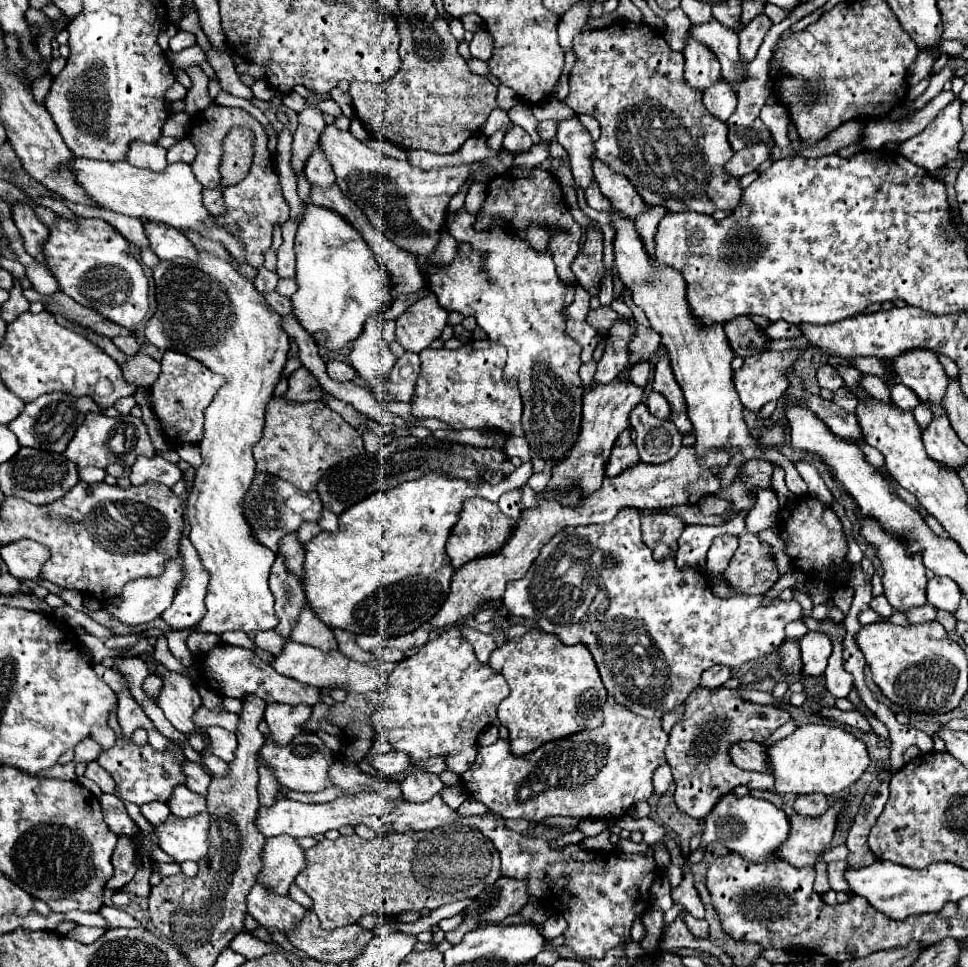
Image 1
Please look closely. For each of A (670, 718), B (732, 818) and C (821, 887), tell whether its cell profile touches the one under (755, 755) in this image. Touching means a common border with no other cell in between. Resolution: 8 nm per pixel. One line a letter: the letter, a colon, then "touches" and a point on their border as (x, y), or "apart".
A: apart
B: apart
C: apart

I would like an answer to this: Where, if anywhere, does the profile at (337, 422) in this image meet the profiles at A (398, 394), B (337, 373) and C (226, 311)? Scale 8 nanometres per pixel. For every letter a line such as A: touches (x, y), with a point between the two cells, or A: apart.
A: apart
B: apart
C: touches (261, 435)

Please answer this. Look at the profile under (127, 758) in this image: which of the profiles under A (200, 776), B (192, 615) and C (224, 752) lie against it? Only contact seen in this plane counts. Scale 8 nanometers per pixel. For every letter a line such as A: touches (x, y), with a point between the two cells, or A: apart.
A: touches (183, 772)
B: apart
C: apart

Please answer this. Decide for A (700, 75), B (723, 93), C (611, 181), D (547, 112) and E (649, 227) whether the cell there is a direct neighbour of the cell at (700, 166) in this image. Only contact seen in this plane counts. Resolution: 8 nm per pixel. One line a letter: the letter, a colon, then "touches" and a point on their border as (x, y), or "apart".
A: touches (685, 79)
B: touches (709, 112)
C: touches (625, 176)
D: touches (569, 107)
E: touches (660, 205)

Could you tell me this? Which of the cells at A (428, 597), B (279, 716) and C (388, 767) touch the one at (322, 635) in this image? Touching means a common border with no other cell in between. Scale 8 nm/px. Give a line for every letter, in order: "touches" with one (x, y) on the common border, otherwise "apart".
A: touches (319, 617)
B: apart
C: apart

